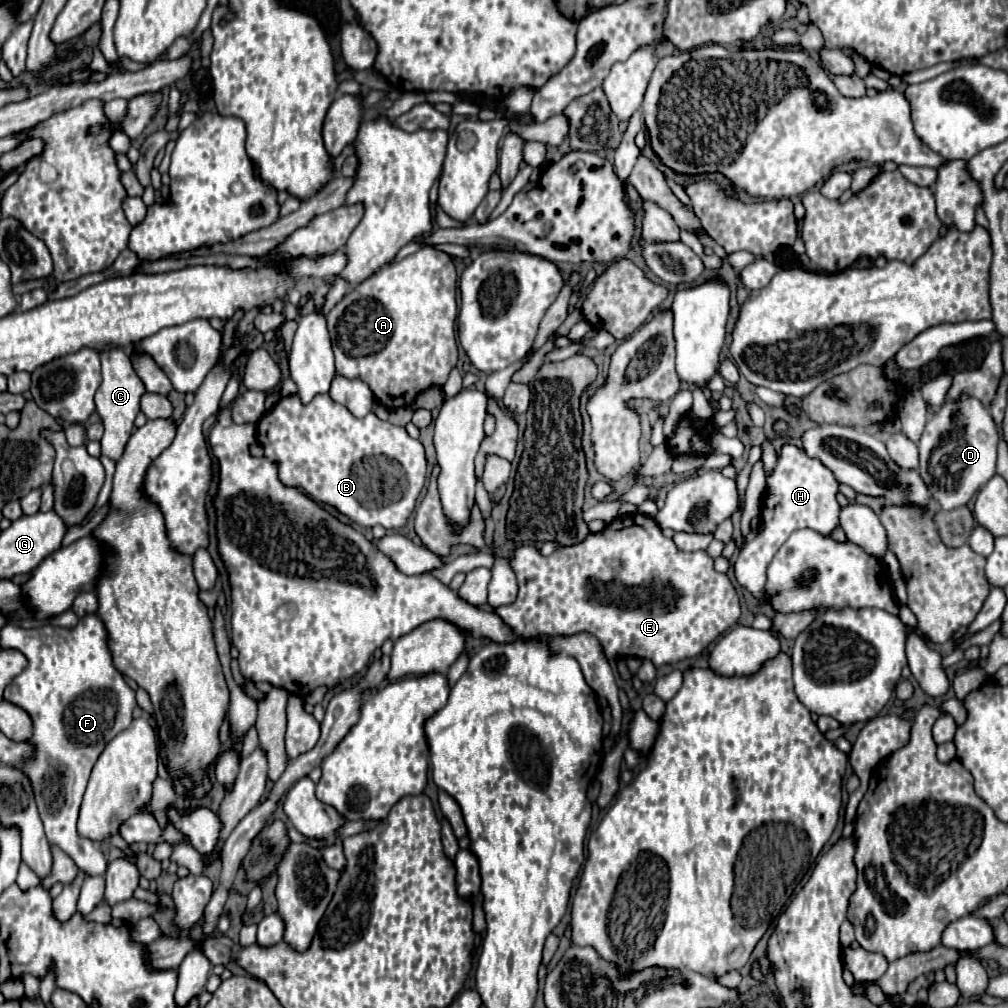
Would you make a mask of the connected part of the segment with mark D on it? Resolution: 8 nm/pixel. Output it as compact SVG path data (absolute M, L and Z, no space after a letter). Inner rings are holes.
M973 395L945 401L927 421L919 445L919 473L943 511L963 507L993 475L999 433L989 409Z

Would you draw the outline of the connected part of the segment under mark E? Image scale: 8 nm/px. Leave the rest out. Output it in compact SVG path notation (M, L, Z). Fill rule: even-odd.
M635 513L631 517L615 517L603 531L589 533L581 543L557 547L549 557L541 555L535 545L521 543L509 557L517 575L519 595L515 603L495 609L503 623L517 639L533 637L571 637L581 631L599 639L607 659L649 659L655 667L677 663L699 655L723 631L731 629L739 619L739 597L729 577L715 571L713 557L707 551L681 551L673 539L661 533L655 519ZM613 561L621 567L613 569Z

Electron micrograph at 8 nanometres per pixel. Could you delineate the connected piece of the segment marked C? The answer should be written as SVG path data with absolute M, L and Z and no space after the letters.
M119 347L101 351L101 373L103 373L103 381L95 393L97 415L105 427L105 433L101 437L101 449L103 455L117 461L121 459L123 449L133 433L133 421L141 411L141 397L145 395L145 385L141 383L139 375L133 371L129 355Z

